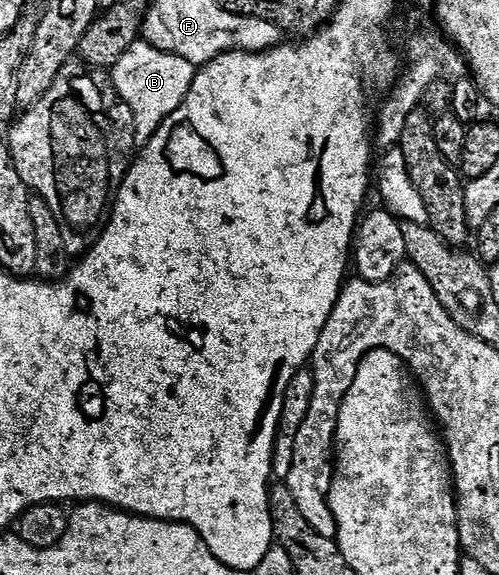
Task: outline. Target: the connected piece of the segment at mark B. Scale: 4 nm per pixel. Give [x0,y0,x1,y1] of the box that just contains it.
[111,39,196,147]

